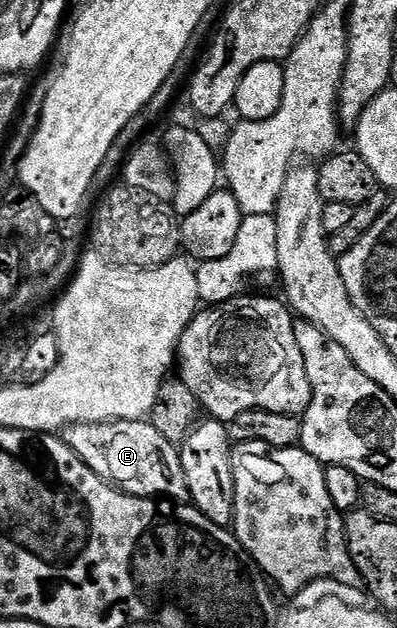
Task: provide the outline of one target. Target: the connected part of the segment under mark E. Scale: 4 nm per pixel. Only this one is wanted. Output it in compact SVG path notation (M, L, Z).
M124 419L114 423L73 423L64 428L63 438L71 450L91 469L100 479L116 485L127 495L138 495L140 499L164 497L169 501L185 501L189 499L187 477L181 464L181 452L171 441L159 433L153 424L139 419Z

